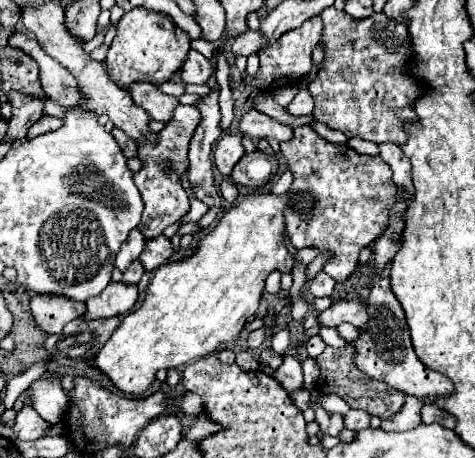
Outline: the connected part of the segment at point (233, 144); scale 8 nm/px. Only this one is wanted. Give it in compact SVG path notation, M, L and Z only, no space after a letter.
M225 134L217 146L215 146L215 166L223 176L229 176L233 166L241 160L241 156L245 154L243 146L241 146L241 136L239 134Z

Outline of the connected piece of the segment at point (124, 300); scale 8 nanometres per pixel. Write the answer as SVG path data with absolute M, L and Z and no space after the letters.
M109 282L109 286L87 300L87 314L85 318L111 318L127 314L135 302L137 302L137 286L135 284L123 284L123 282Z

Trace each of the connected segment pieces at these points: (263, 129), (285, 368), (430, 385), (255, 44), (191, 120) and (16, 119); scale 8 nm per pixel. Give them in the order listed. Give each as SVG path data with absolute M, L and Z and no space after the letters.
M249 110L241 118L239 130L243 136L249 136L253 140L275 138L277 142L283 142L283 140L291 140L291 136L293 136L293 128L289 124L281 124L275 118L261 114L257 110Z
M285 356L283 364L275 370L275 380L291 394L303 388L303 370L299 360L295 360L293 356Z
M379 278L375 286L371 288L371 294L367 298L367 306L371 308L371 324L367 326L367 330L363 330L361 338L355 342L355 350L357 350L355 364L359 364L359 370L369 374L371 378L389 384L393 390L415 396L417 400L421 400L421 404L425 404L433 396L443 398L443 396L453 394L455 392L453 382L447 376L429 370L415 356L405 312L399 300L395 298L395 294L391 292L389 282L391 282L389 278Z
M247 30L245 34L241 34L241 36L235 38L231 50L233 50L235 56L239 56L239 54L251 56L251 54L257 54L263 48L263 44L265 44L265 40L263 40L263 36L261 36L259 30L257 32Z
M181 106L175 108L173 120L159 132L159 142L139 142L139 160L143 162L143 170L135 174L135 184L145 202L145 212L139 222L139 230L147 240L157 238L169 224L175 224L189 212L189 196L181 186L181 174L187 166L187 148L193 138L195 128L201 122L201 112L197 106Z
M9 92L9 102L13 106L13 112L11 112L11 118L9 118L9 132L3 140L21 140L27 136L27 130L31 124L35 124L45 112L43 112L43 106L45 106L45 100L47 96L43 98L37 98L37 96L31 96L31 94L23 94L23 92Z

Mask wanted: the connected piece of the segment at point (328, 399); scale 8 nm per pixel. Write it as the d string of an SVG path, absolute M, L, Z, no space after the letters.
M319 394L319 404L321 404L321 408L325 408L329 412L337 412L337 414L345 414L349 410L349 406L339 396Z

